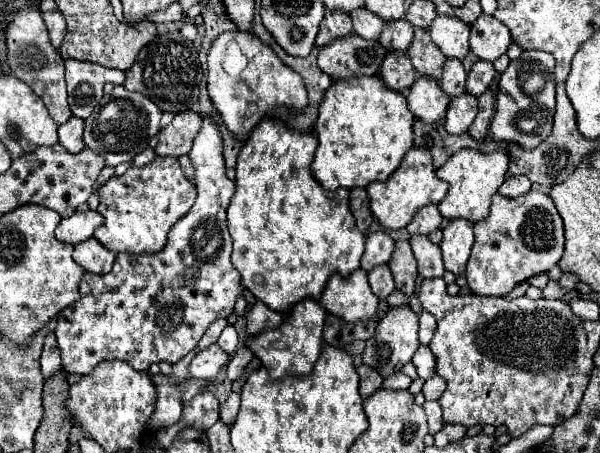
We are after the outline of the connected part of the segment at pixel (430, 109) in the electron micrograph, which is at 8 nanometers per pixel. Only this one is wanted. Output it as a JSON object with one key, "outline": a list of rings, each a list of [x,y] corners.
{"outline":[[[418,76],[408,90],[410,112],[428,124],[434,124],[446,116],[448,102],[450,96],[440,88],[440,82],[428,76]]]}

